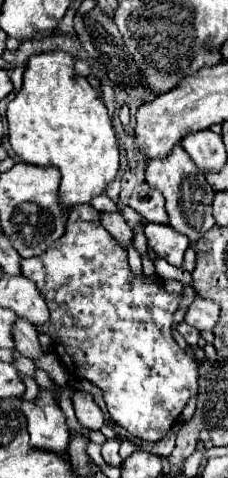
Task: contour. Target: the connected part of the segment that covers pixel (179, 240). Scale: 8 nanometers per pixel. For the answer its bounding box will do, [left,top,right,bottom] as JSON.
[144,223,190,267]

